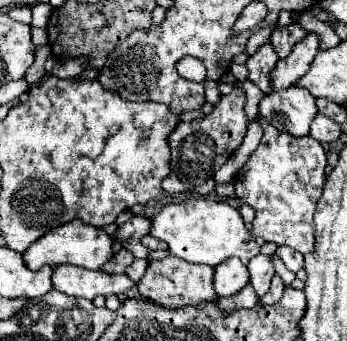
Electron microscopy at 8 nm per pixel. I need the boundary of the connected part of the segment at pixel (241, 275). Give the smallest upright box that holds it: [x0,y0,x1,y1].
[213,258,249,296]

